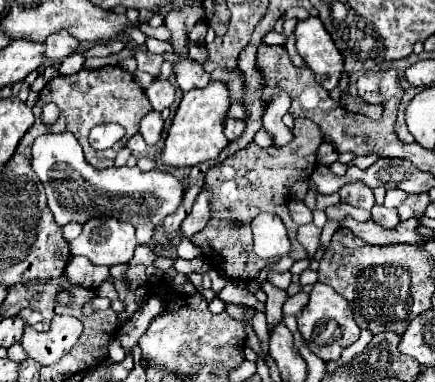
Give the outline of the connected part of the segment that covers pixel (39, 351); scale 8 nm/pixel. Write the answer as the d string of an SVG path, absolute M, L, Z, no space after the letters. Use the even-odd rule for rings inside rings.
M56 316L52 320L48 332L36 332L32 326L24 328L22 334L22 348L24 352L40 364L54 364L64 354L72 350L82 334L82 322L72 316Z

